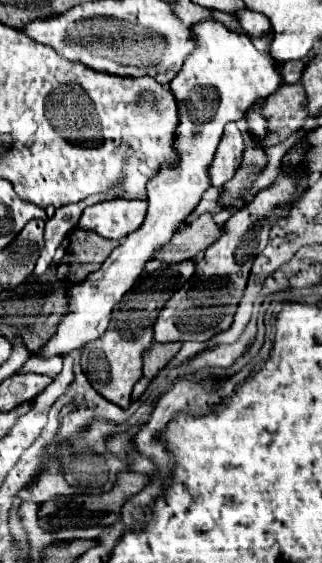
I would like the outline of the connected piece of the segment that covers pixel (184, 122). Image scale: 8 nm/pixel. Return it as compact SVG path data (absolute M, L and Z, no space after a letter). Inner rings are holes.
M205 20L195 26L195 52L185 60L181 72L169 84L179 106L179 126L173 132L173 150L179 158L175 164L161 164L157 176L147 182L149 208L141 228L121 240L103 262L101 270L87 276L83 284L69 288L67 302L71 312L61 318L57 334L43 346L41 356L65 356L99 338L99 322L109 316L125 292L135 286L155 250L171 240L195 210L203 192L211 186L209 166L221 140L223 126L241 120L257 100L267 98L279 88L279 84L279 64L271 60L269 54L259 52L247 36L227 32L227 28L215 20ZM195 88L199 88L199 96L189 96Z

